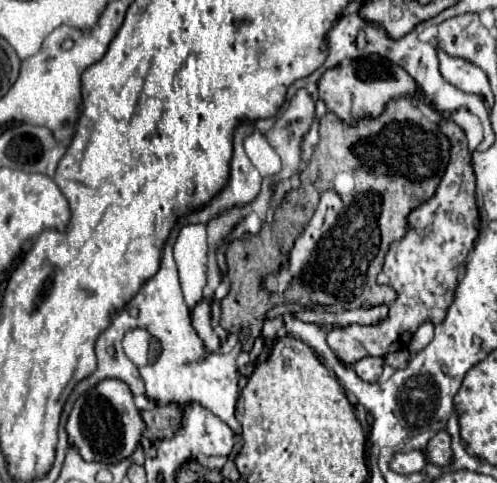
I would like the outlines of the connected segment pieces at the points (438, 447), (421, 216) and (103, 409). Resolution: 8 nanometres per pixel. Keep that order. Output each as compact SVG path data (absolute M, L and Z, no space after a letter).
M441 430L437 432L429 444L427 444L427 450L425 450L429 462L433 460L433 464L437 466L449 466L453 462L453 450L451 450L451 436L447 430Z
M449 120L445 122L443 132L451 140L451 162L441 178L441 184L429 202L409 214L411 230L403 236L403 240L391 244L383 270L377 276L379 284L387 284L397 292L397 300L391 304L389 316L371 326L351 324L345 328L333 328L327 336L327 342L337 358L351 366L365 356L387 356L389 352L401 350L401 346L409 344L411 336L425 320L439 324L451 306L455 284L459 284L463 276L465 258L471 252L481 228L475 196L477 186L465 132Z
M107 378L101 380L95 390L87 390L75 400L75 406L67 420L67 434L71 444L79 454L89 462L117 462L133 454L139 444L145 424L139 414L139 408L133 404L133 394L125 382Z

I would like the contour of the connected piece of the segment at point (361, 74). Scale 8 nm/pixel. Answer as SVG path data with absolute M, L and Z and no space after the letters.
M381 56L343 60L341 66L329 68L319 80L319 98L327 104L327 110L335 112L343 122L355 122L361 116L379 116L389 100L407 94L417 94L413 78L401 66Z

